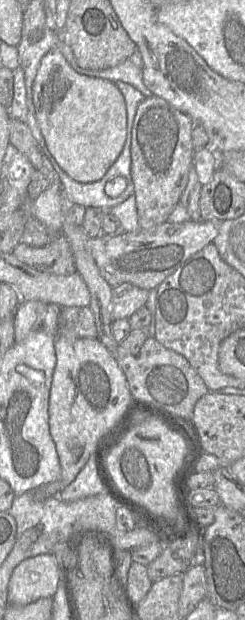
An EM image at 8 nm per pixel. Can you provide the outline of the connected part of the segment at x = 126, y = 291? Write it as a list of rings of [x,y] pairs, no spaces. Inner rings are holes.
[[[123,283],[112,288],[112,320],[129,318],[136,310],[145,306],[149,290],[130,283]]]

